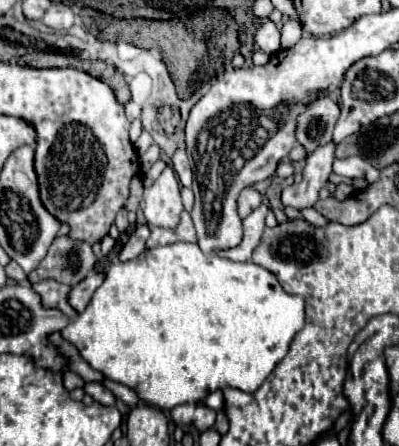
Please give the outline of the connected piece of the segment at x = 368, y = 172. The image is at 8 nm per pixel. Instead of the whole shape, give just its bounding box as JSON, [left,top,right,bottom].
[334,156,380,182]

